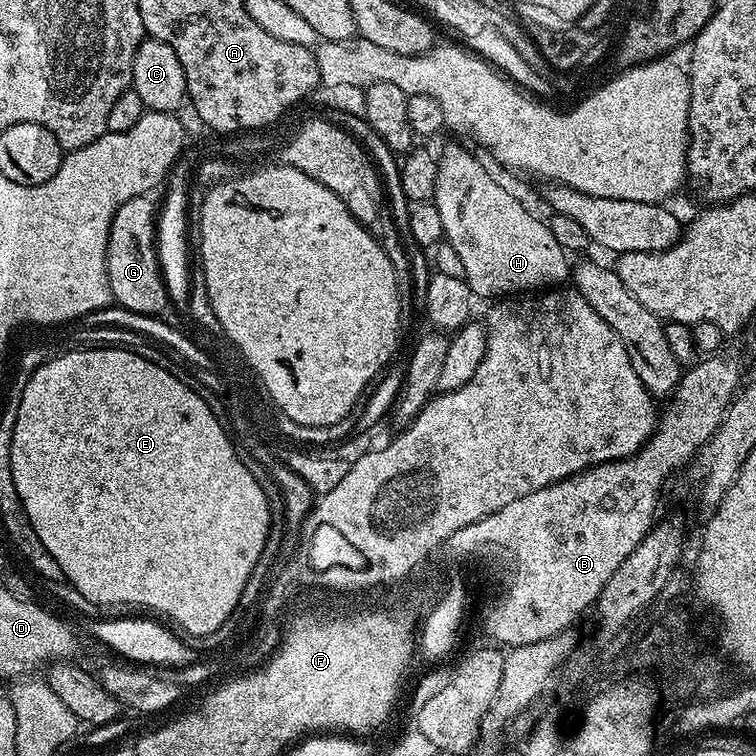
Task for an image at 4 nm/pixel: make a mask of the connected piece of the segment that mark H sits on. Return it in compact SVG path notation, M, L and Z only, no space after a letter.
M448 148L439 153L438 161L434 203L438 214L442 214L444 240L458 250L462 266L466 266L464 279L468 281L473 297L508 298L513 294L532 294L537 290L563 285L569 279L569 253L558 246L547 223L543 219L540 221L534 213L527 212L523 202L491 176L478 157L471 156L464 148Z

